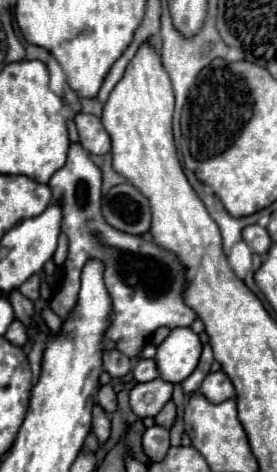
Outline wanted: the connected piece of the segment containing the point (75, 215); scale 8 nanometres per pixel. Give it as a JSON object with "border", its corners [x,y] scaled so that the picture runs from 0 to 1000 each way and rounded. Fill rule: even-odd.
{"border":[[[256,303],[242,345],[177,379],[191,405],[191,430],[227,434],[220,489],[249,502],[249,544],[227,570],[220,608],[184,629],[184,655],[235,676],[278,642],[292,608],[292,570],[321,549],[365,549],[379,557],[379,604],[408,633],[408,680],[379,714],[422,727],[473,765],[495,761],[531,731],[538,714],[574,693],[682,693],[711,667],[668,646],[668,566],[603,528],[523,511],[516,502],[444,494],[401,481],[365,456],[365,362],[329,341],[321,324],[285,303]]]}

